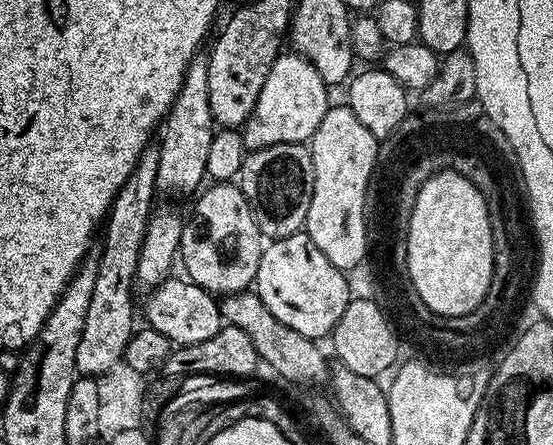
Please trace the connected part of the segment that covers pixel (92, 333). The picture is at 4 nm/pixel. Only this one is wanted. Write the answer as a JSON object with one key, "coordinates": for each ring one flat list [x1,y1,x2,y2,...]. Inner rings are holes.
{"coordinates":[[149,144,140,153,138,164,134,172,122,184,118,196,112,202,112,209,108,212,104,234,104,251,98,254,100,267,98,268,98,280,94,280,94,297,90,300,90,312,86,312,86,328,82,328,82,340,78,340,78,356,76,357,76,369,84,376,104,375,115,365,122,362,126,352,126,344,132,338,134,325,132,326,132,286,136,282,136,269,142,252,142,240,146,236,148,221,152,219,154,205,152,201,158,198,156,189,156,177,158,176,158,158,160,156,159,145]]}

